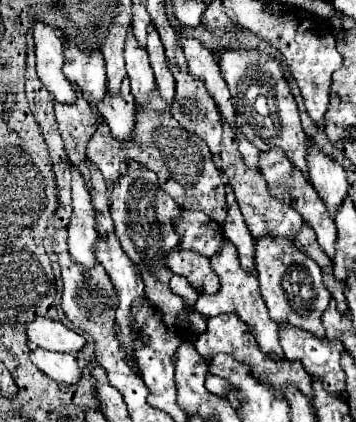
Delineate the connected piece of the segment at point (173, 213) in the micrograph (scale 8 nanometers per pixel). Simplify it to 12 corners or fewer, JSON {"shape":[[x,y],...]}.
{"shape":[[137,162],[113,184],[115,234],[165,324],[187,340],[165,254],[183,210]]}

